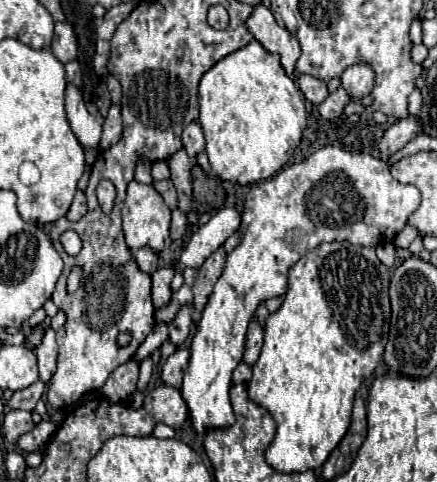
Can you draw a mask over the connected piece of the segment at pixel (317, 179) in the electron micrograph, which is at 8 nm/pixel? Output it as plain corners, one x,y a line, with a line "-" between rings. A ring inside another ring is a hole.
337,146
319,148
301,164
283,168
273,178
257,182
249,188
245,208
241,214
243,222
239,226
243,240
229,254
223,274
217,280
209,296
209,302
201,314
197,332
191,342
189,368
181,386
181,396
189,408
191,428
195,430
199,438
203,438
209,430
227,428
235,424
235,416
233,416
233,408
229,400
229,388
231,388
231,374
243,358
247,324
253,318
259,302
271,296
281,296
287,290
289,268
325,240
327,242
351,242
351,244
369,246
369,248
375,248
381,242
391,242
395,234
403,230
409,214
415,212
417,206
419,206
419,190
415,190
415,186
395,182
395,178
391,178
387,162
383,162
381,158
373,158
371,154
349,152

